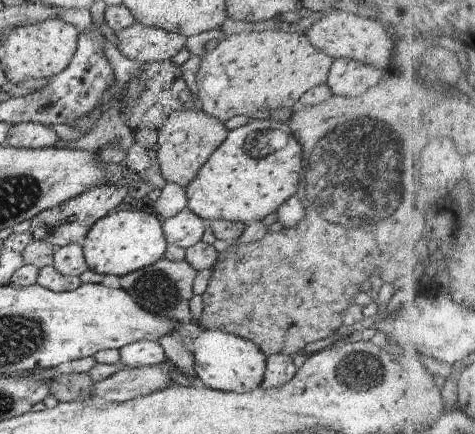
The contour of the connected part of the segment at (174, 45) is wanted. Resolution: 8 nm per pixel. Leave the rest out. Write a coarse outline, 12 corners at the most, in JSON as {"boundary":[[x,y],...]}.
{"boundary":[[137,22],[115,32],[120,53],[167,61],[185,36]]}

